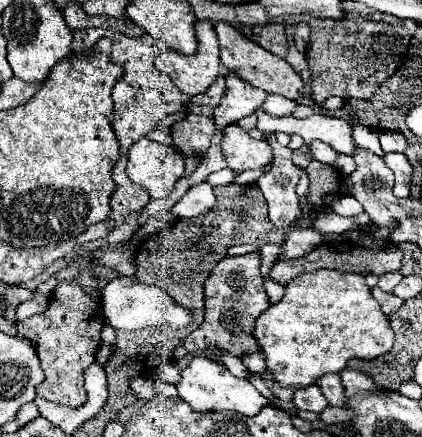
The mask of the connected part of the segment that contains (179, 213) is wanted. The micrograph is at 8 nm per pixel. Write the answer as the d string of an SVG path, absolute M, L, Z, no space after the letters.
M208 183L194 185L172 209L176 217L196 217L202 213L208 213L216 203L214 191Z

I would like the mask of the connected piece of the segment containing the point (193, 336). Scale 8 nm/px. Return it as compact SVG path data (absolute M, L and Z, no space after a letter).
M258 251L240 257L224 257L204 283L206 293L206 315L198 329L194 329L186 339L184 347L188 353L202 351L208 347L220 347L222 353L232 353L236 357L258 351L256 339L252 335L256 317L270 307L268 295L264 291L264 277L260 273L262 257Z

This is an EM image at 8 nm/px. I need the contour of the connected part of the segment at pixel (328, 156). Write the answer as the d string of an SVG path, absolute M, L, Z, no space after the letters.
M312 141L312 151L314 151L314 159L316 161L322 161L322 163L332 163L334 159L336 159L336 151L334 149L330 149L328 145L324 145L324 143L320 143L320 141Z

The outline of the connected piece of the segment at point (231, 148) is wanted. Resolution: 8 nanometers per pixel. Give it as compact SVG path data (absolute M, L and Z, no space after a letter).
M232 123L224 129L222 153L234 173L260 169L272 161L272 147L266 141L252 139L240 125Z

